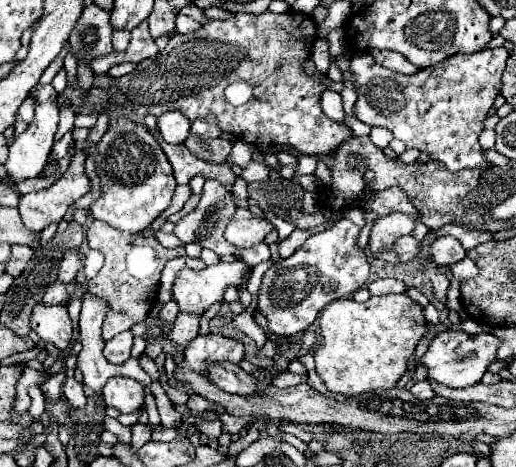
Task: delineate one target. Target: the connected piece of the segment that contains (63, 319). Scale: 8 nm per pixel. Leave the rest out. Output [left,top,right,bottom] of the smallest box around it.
[31,306,73,352]

